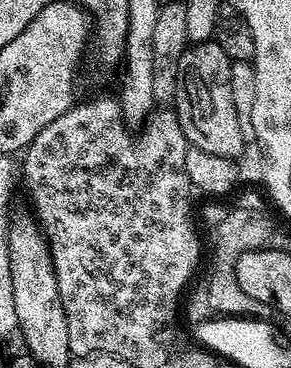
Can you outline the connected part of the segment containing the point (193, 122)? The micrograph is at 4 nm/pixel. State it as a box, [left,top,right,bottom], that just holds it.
[174,40,246,160]

